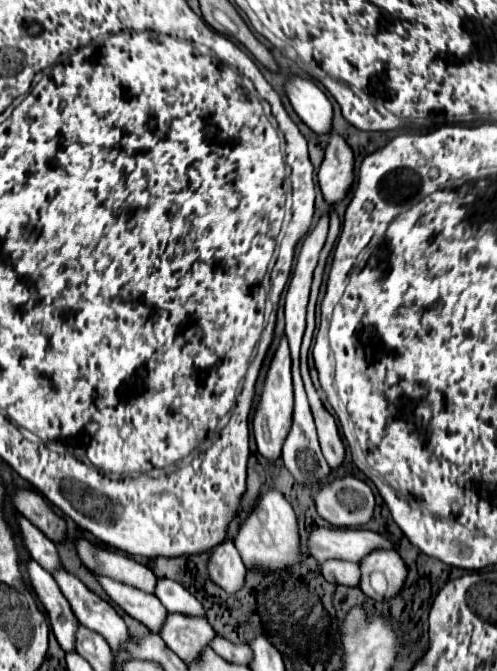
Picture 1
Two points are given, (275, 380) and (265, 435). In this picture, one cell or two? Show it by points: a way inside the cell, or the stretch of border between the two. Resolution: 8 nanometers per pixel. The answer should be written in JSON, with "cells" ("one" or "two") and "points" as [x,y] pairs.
{"cells":"one","points":[[263,422]]}

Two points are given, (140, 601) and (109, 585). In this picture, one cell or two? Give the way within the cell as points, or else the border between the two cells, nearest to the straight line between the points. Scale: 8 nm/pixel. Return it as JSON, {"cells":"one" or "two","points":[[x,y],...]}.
{"cells":"one","points":[[124,594]]}

